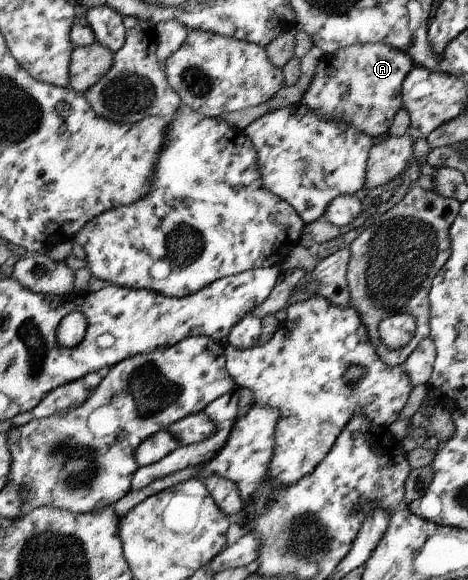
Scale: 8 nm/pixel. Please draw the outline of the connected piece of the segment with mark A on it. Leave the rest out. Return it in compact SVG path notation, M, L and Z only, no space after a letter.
M384 42L337 49L319 59L300 105L328 122L343 122L370 137L381 138L388 134L396 115L403 108L403 85L415 66L408 52Z

